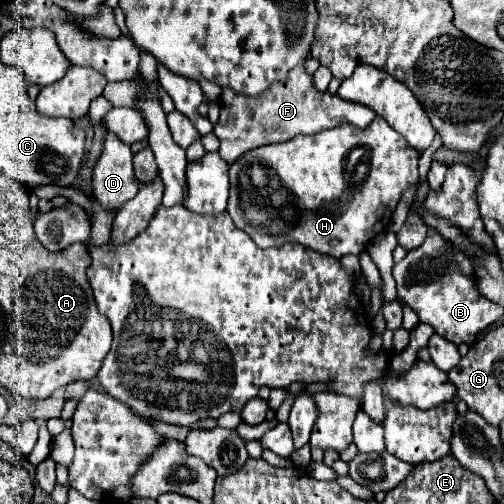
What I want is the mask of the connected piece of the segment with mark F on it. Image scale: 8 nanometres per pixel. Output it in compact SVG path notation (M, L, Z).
M305 66L293 68L287 84L275 84L269 92L257 98L241 96L231 88L225 88L219 96L219 106L221 116L219 124L215 126L215 136L221 142L219 156L229 164L233 164L233 160L243 156L245 152L265 144L287 142L297 134L317 134L321 130L337 128L341 124L367 128L375 118L375 112L363 104L341 100L339 96L333 96L329 92L317 92L313 88L313 78L305 72Z

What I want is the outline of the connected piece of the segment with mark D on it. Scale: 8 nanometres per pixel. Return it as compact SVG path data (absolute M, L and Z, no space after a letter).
M105 130L103 150L93 166L93 196L107 208L119 210L139 192L139 180L133 172L133 154L127 144Z

